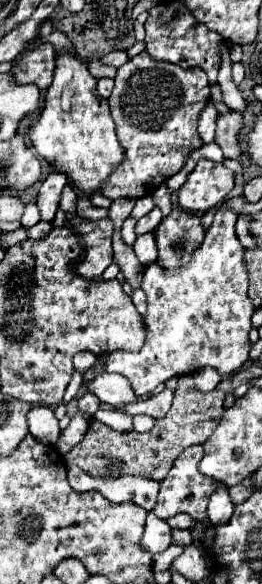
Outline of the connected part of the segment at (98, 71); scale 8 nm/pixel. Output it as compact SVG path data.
M100 59L88 61L86 65L88 65L90 73L92 73L96 79L100 79L100 77L114 77L114 75L116 75L116 69L114 69L114 67L104 67L104 63L100 63Z

